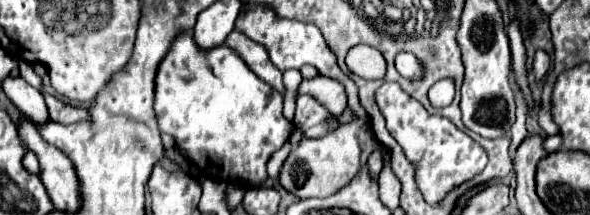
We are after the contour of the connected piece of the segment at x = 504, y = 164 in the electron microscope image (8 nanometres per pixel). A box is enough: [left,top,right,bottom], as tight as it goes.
[473,136,511,186]

